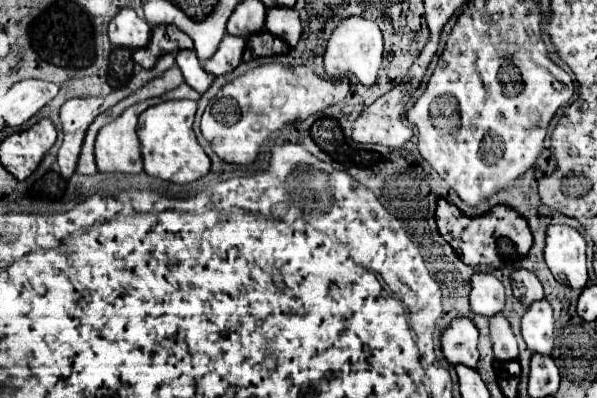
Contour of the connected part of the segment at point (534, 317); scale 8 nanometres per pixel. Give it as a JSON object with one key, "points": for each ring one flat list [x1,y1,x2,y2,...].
{"points":[[546,299,532,303,522,315,522,337,530,351,552,353,554,347,554,317]]}

